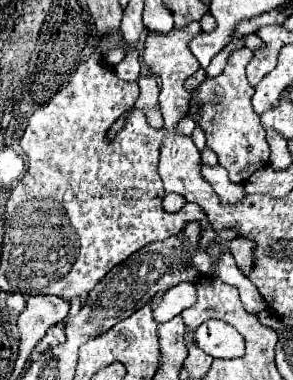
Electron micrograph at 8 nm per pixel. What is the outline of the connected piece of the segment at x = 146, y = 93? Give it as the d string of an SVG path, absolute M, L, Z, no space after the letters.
M142 77L138 81L140 85L140 97L136 101L136 107L146 115L148 125L154 129L162 129L162 113L158 107L158 93L160 87L154 77Z

